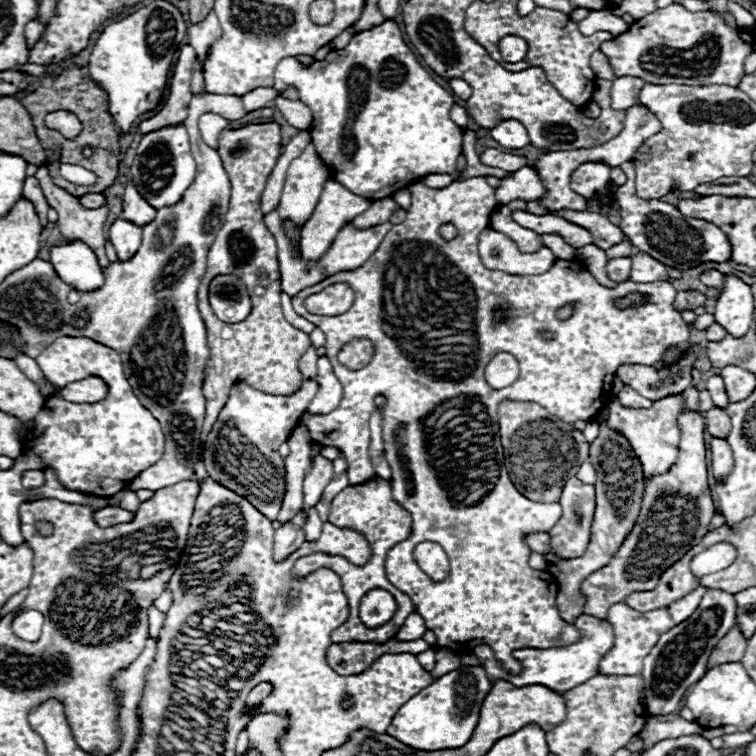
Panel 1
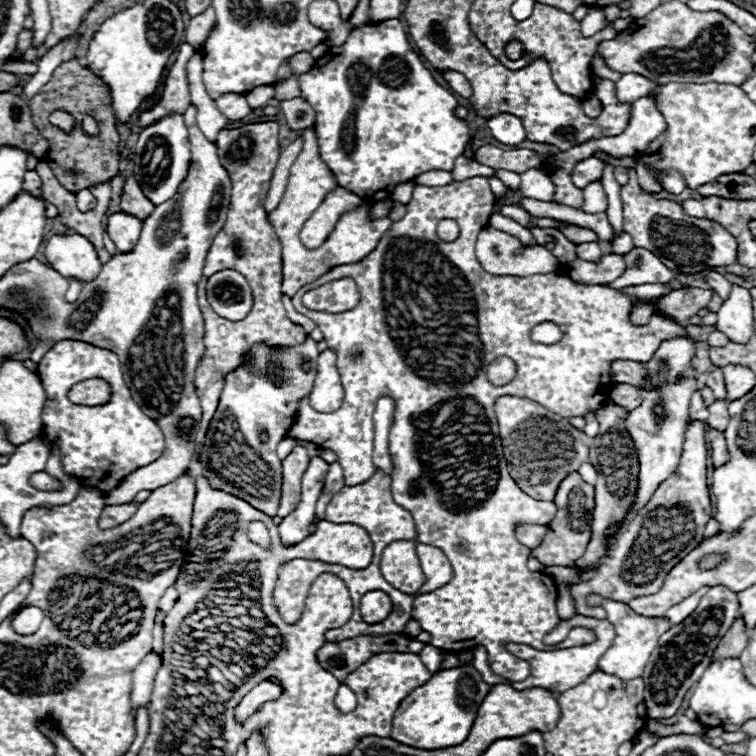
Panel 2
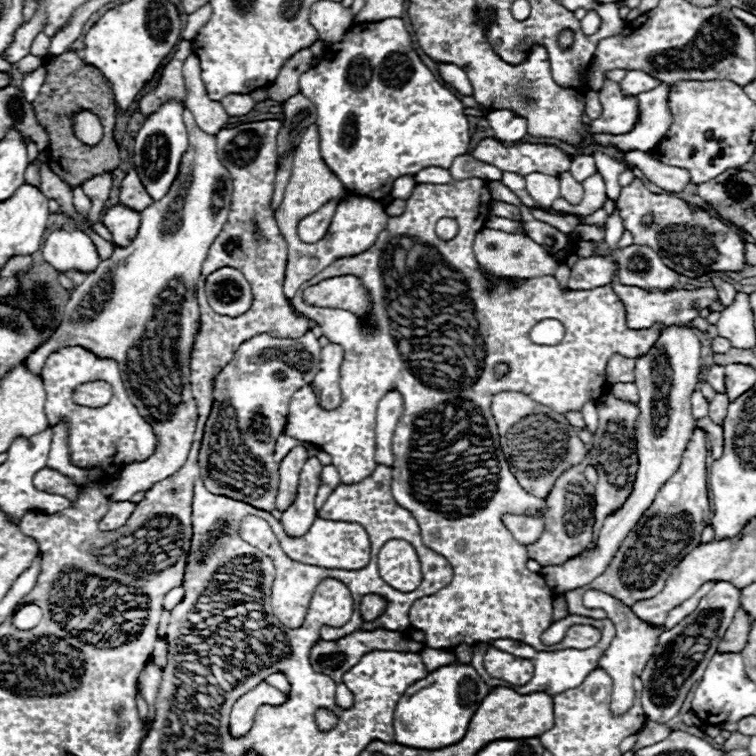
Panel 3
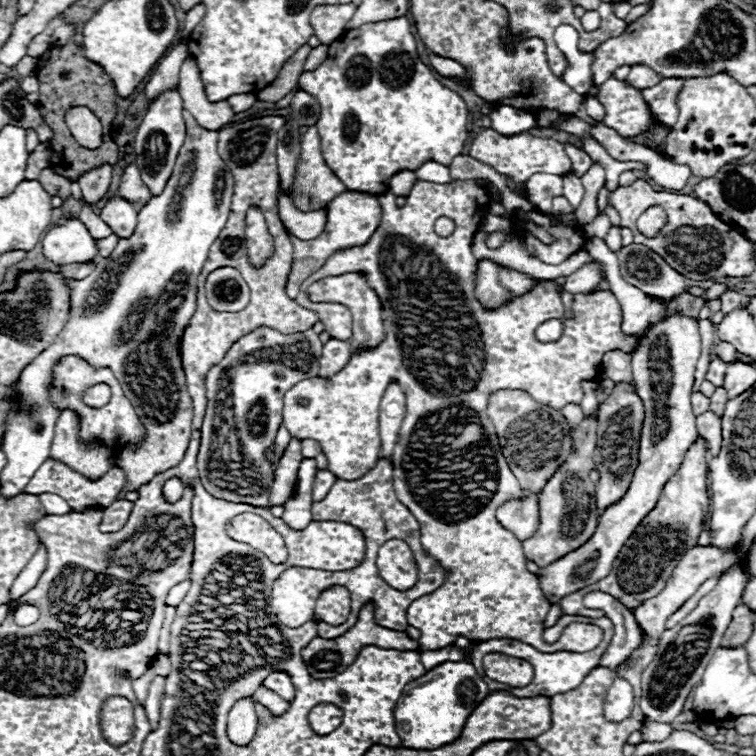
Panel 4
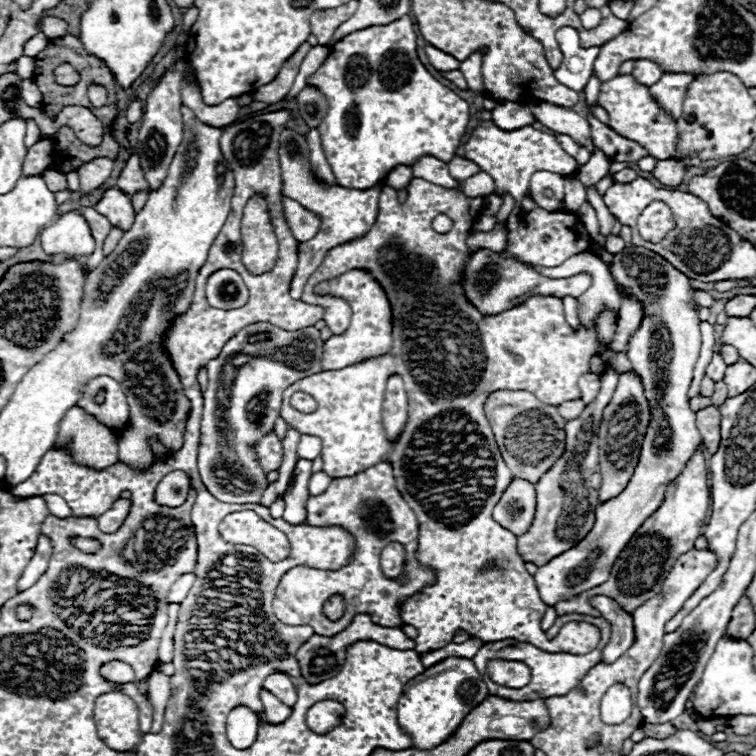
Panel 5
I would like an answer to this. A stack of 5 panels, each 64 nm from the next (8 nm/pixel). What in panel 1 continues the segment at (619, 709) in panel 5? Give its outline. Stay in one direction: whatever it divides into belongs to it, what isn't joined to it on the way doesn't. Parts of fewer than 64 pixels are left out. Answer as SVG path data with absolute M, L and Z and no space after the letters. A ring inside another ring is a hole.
M614 604L608 610L608 618L606 618L612 628L614 628L614 648L610 648L610 652L606 652L606 656L602 658L600 664L600 674L606 676L638 676L642 674L642 660L644 656L654 648L654 644L658 642L658 638L662 636L662 632L668 632L670 628L674 628L674 620L668 614L668 608L660 608L654 612L636 612L634 608L622 604Z

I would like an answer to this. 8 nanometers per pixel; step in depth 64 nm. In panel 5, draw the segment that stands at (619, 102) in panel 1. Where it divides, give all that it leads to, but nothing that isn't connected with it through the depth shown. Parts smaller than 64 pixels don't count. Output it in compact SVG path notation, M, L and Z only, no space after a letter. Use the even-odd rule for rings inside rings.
M640 60L634 64L634 70L632 70L632 76L644 84L644 86L650 86L650 84L656 84L660 78L662 78L662 70L650 62L650 60Z

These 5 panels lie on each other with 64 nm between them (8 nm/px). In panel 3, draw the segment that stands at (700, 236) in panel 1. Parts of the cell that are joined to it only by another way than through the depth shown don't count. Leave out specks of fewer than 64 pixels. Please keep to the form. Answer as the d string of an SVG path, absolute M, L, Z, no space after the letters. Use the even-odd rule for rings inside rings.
M636 178L630 186L622 188L618 198L618 210L624 228L634 236L634 244L652 248L654 252L658 252L658 256L668 268L672 268L682 276L698 278L702 274L710 274L718 270L738 272L746 266L744 242L740 240L740 236L734 232L730 224L718 220L710 212L690 212L688 202L680 200L674 194L652 194L640 182L640 178ZM646 214L654 216L654 222L650 226L642 224L642 218Z

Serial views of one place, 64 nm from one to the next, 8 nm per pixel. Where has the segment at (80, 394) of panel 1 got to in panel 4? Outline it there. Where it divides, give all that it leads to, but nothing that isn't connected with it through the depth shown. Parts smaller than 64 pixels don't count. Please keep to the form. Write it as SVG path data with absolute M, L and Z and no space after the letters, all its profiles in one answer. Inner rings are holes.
M104 383L97 384L86 388L82 400L84 400L84 404L88 404L90 407L100 408L100 406L104 406L109 401L109 391L108 385Z

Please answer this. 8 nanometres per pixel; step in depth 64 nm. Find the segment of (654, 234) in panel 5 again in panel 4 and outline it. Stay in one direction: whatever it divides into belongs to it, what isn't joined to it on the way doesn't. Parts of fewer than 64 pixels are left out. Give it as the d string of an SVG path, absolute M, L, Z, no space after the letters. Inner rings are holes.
M652 206L638 218L638 230L644 236L654 236L654 232L658 232L658 228L662 228L664 220L667 220L664 209L660 206Z

